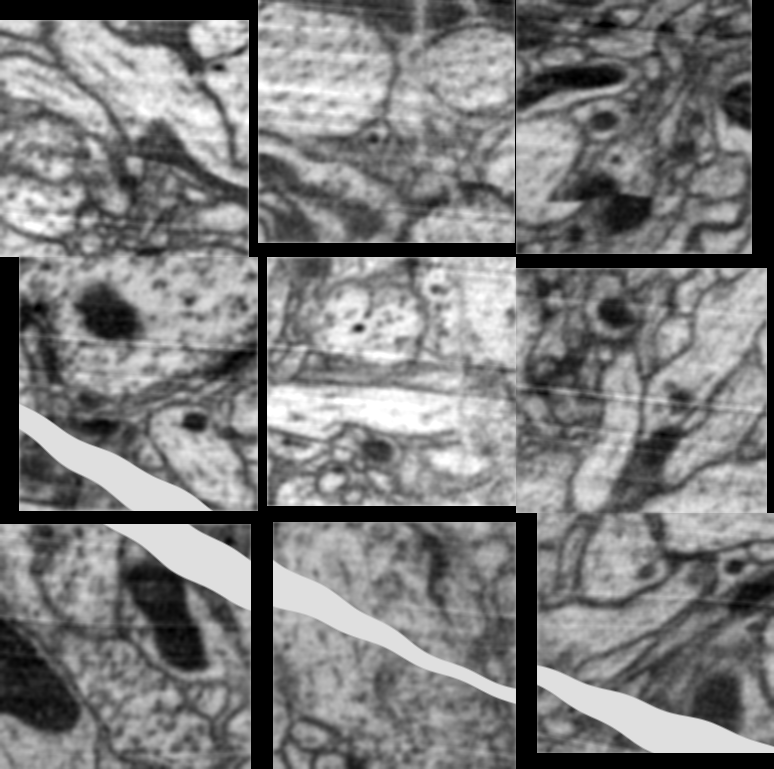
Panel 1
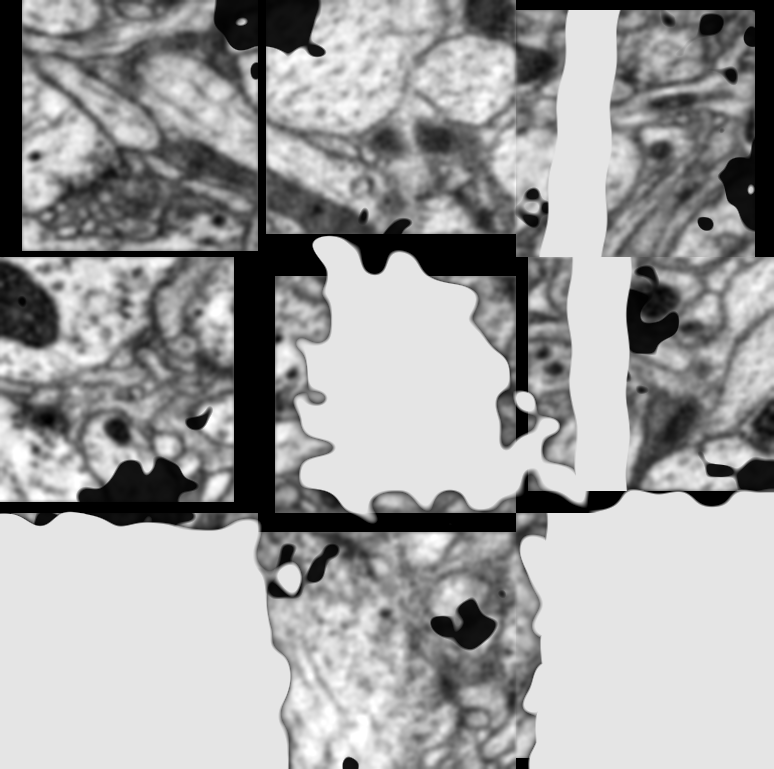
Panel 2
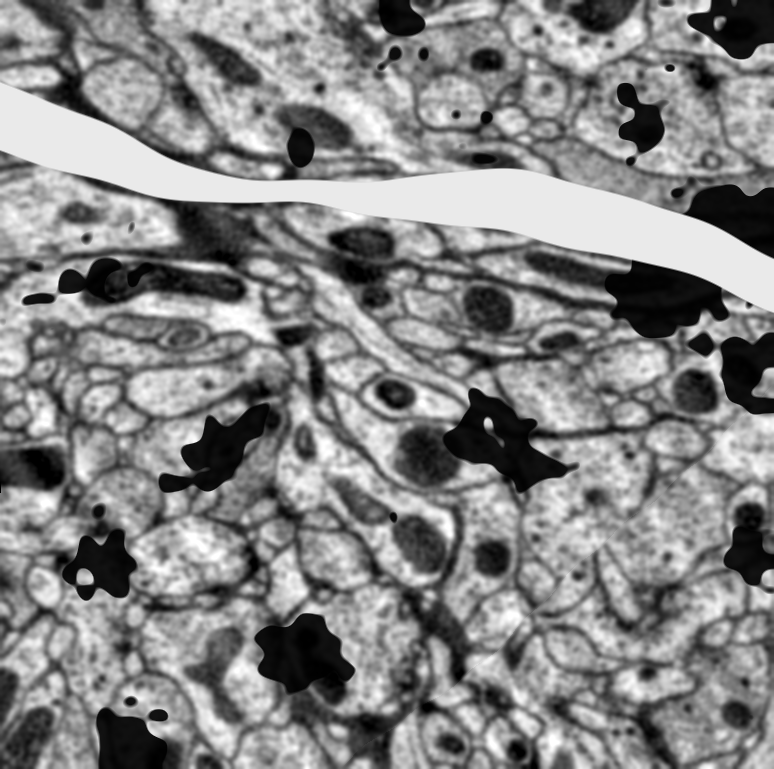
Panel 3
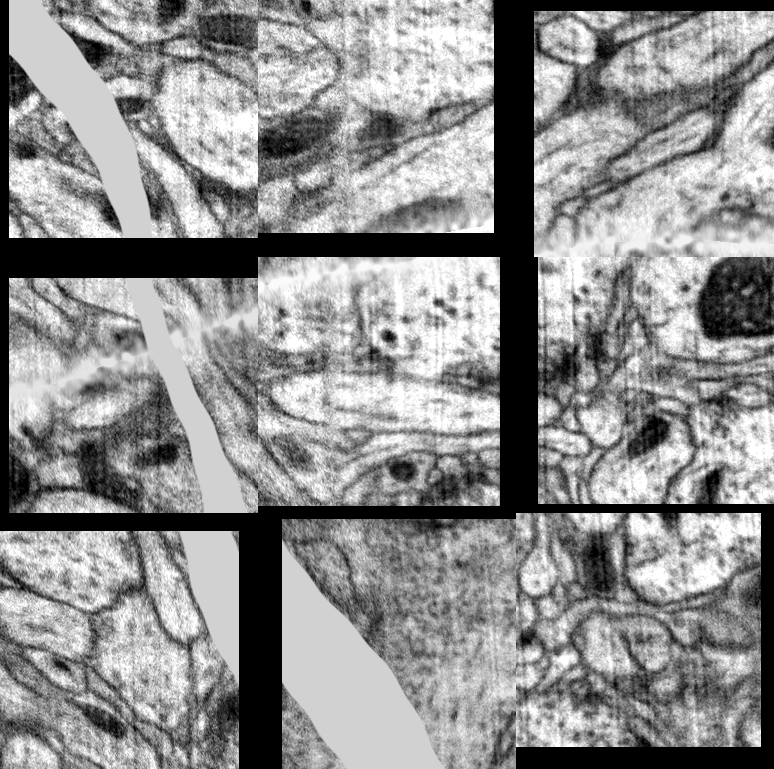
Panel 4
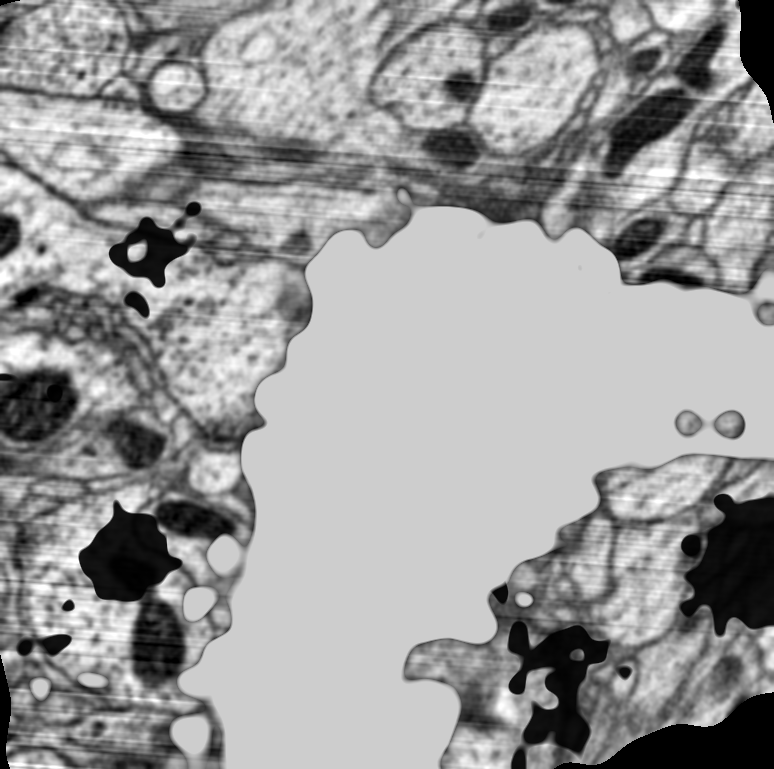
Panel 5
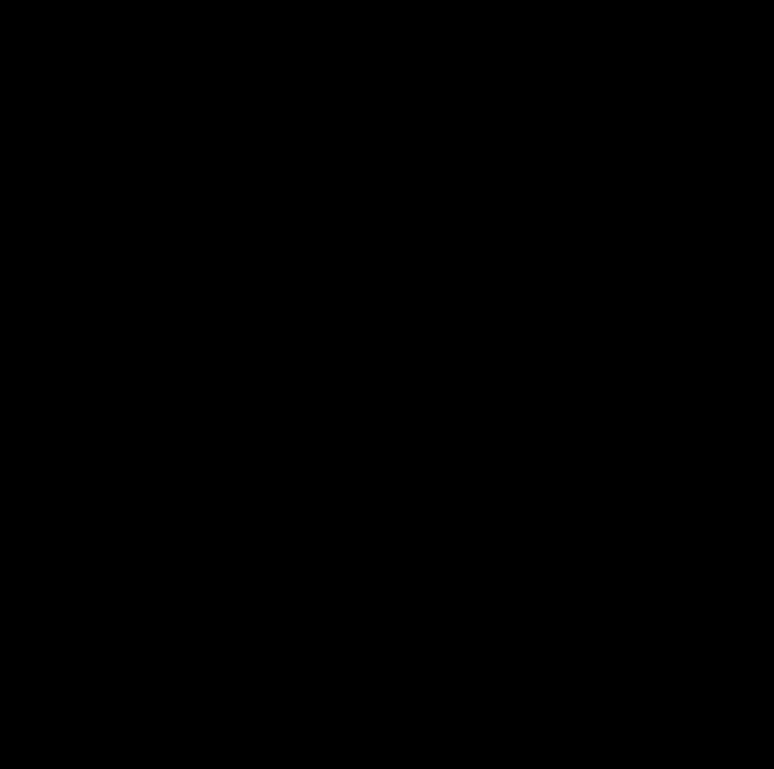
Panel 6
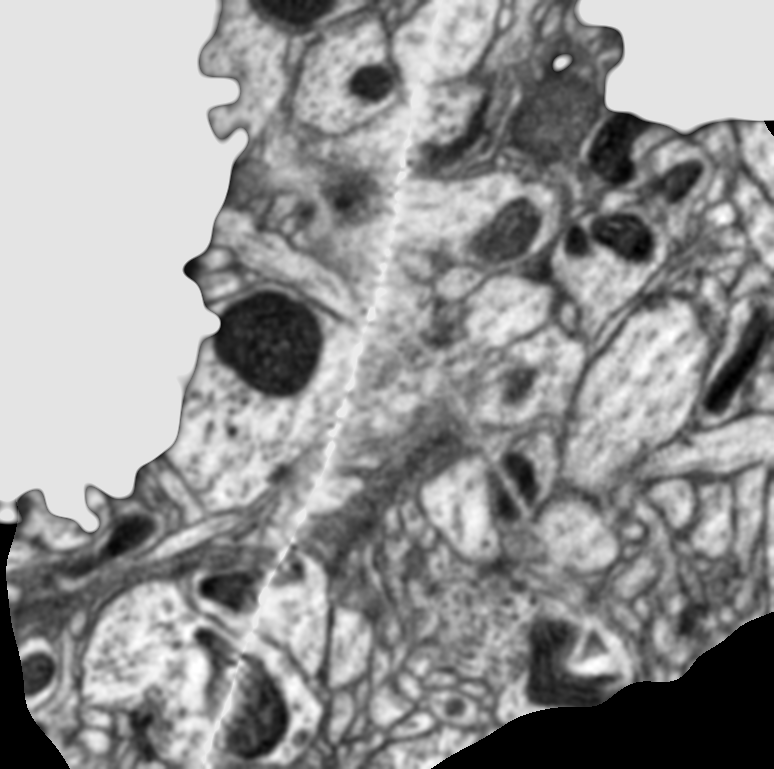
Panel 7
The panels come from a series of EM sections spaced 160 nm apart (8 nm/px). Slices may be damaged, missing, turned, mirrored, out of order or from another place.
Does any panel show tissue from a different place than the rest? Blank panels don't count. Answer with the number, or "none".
3

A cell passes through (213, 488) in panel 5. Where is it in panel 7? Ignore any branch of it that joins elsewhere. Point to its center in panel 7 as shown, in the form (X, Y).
(171, 484)

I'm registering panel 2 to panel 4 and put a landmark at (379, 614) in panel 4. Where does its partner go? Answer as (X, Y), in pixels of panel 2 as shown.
(411, 640)

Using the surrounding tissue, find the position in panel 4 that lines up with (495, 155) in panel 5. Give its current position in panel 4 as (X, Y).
(257, 162)

